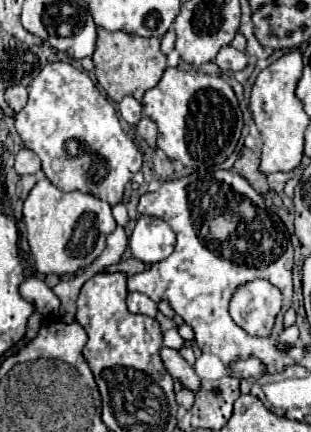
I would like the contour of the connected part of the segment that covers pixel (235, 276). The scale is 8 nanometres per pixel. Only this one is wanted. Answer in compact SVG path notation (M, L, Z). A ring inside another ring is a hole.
M215 171L205 177L185 175L181 179L165 181L155 191L141 195L137 205L139 215L145 213L167 221L177 235L177 243L175 251L165 261L153 263L145 269L149 277L147 273L131 275L127 279L127 289L141 291L155 303L167 301L193 329L195 341L203 353L217 355L225 365L255 355L267 365L267 373L279 373L293 363L287 353L277 349L277 337L283 331L283 315L291 307L293 297L293 245L285 225L267 209L265 199L247 187L247 181L243 185L233 183L233 173L235 171ZM175 187L179 187L179 195L175 193ZM231 219L243 219L243 233L231 233ZM253 279L267 279L283 293L283 307L277 315L275 327L271 335L263 339L249 337L239 325L235 325L227 311L235 287Z

